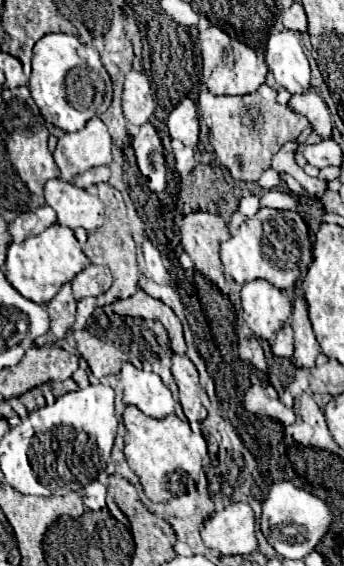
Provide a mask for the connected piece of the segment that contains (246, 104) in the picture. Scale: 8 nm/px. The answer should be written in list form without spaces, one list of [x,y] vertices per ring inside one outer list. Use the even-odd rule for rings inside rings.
[[[262,84],[258,92],[246,96],[214,96],[204,88],[198,98],[198,113],[210,128],[216,160],[234,180],[242,182],[256,182],[270,168],[272,156],[308,126],[304,116],[276,102],[276,90],[268,84]],[[236,154],[242,154],[242,166],[236,164]]]

